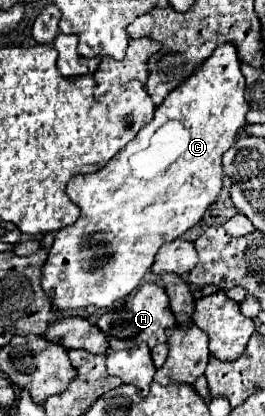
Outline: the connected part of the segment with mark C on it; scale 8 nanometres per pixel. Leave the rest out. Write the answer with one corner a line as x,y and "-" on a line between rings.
233,42
219,44
215,52
199,64
199,68
193,70
193,74
181,82
161,106
155,108
155,118
137,134
135,140
115,154
115,158
111,158
101,170
93,174
75,174
69,180
65,192
81,208
81,214
75,224
65,226
55,234
47,264
43,266
43,288
53,292
55,308
69,310
85,308
89,304
109,308
139,286
141,278
155,262
161,244
179,238
195,226
219,196
223,178
221,156
235,144
237,132
247,122
247,112
245,78
241,74
237,48

